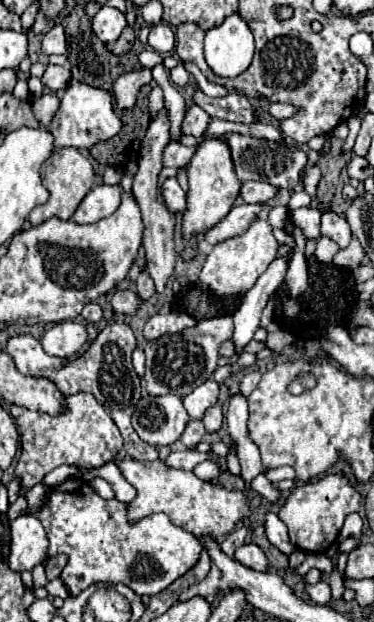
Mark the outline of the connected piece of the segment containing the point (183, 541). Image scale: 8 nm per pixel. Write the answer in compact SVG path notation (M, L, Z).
M68 479L68 481L64 481L64 483L60 483L60 485L56 485L56 487L52 487L50 489L50 495L48 495L48 501L46 501L46 505L42 507L42 511L38 511L36 513L36 517L42 521L42 525L46 527L46 531L48 531L48 541L50 541L50 545L48 545L48 551L46 551L46 559L44 559L44 565L46 565L46 561L48 559L52 559L54 555L58 555L58 553L66 553L70 559L68 559L68 565L64 567L64 571L62 571L62 581L66 583L66 587L70 589L70 595L78 595L80 591L84 591L86 587L90 587L92 583L98 583L98 581L102 581L102 583L126 583L132 591L136 591L140 597L142 595L158 595L160 591L164 591L168 585L172 585L180 575L184 575L184 571L190 571L194 565L196 565L196 559L200 559L200 553L204 551L204 545L200 543L200 539L198 537L194 537L192 533L188 533L188 531L184 531L182 527L176 527L164 513L154 513L154 515L150 515L150 517L146 517L146 519L142 519L140 523L136 523L136 525L128 525L126 523L126 503L120 503L120 501L116 501L116 499L110 499L110 501L106 501L106 499L102 499L102 497L98 497L90 487L88 487L88 483L84 481L84 479Z

